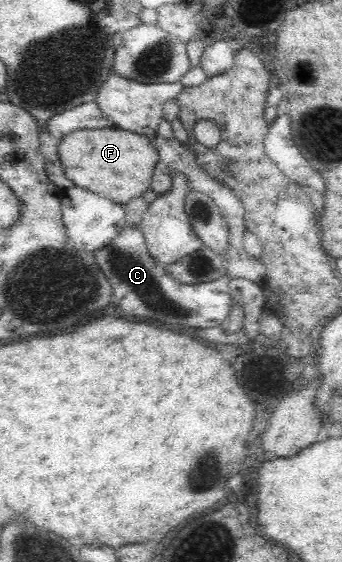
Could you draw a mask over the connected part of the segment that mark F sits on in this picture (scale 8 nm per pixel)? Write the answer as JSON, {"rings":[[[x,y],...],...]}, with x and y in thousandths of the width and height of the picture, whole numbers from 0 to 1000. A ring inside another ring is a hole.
{"rings":[[[316,224],[281,231],[228,230],[178,246],[170,274],[193,315],[234,335],[257,335],[333,361],[365,365],[442,336],[444,313],[465,292],[456,262],[436,242]]]}

